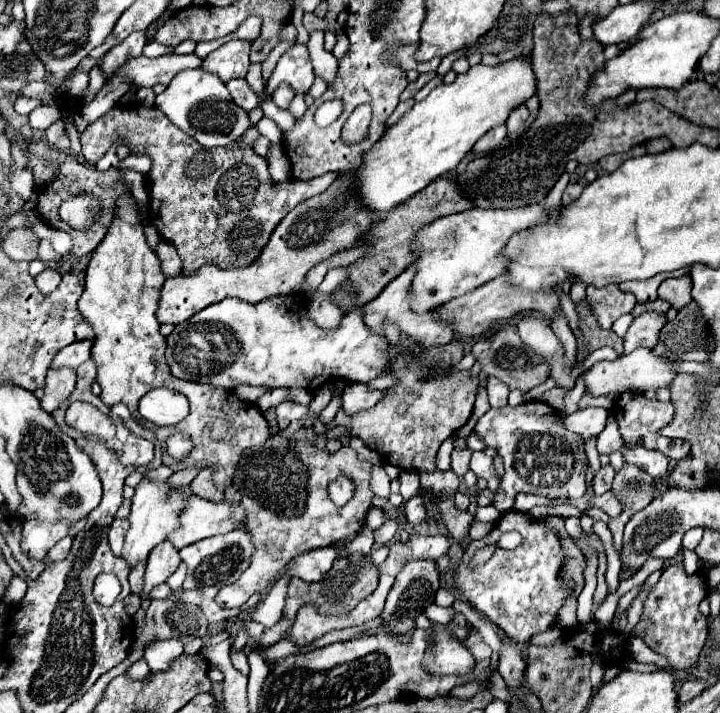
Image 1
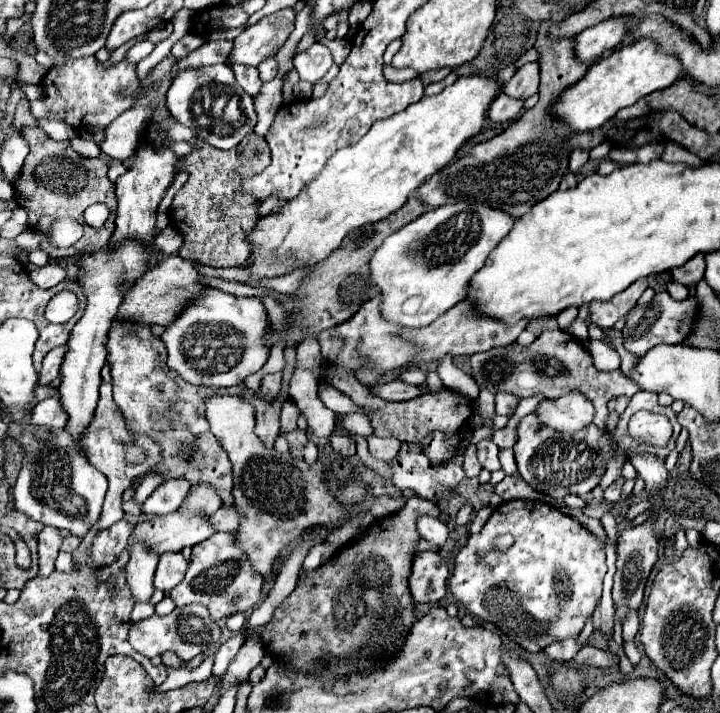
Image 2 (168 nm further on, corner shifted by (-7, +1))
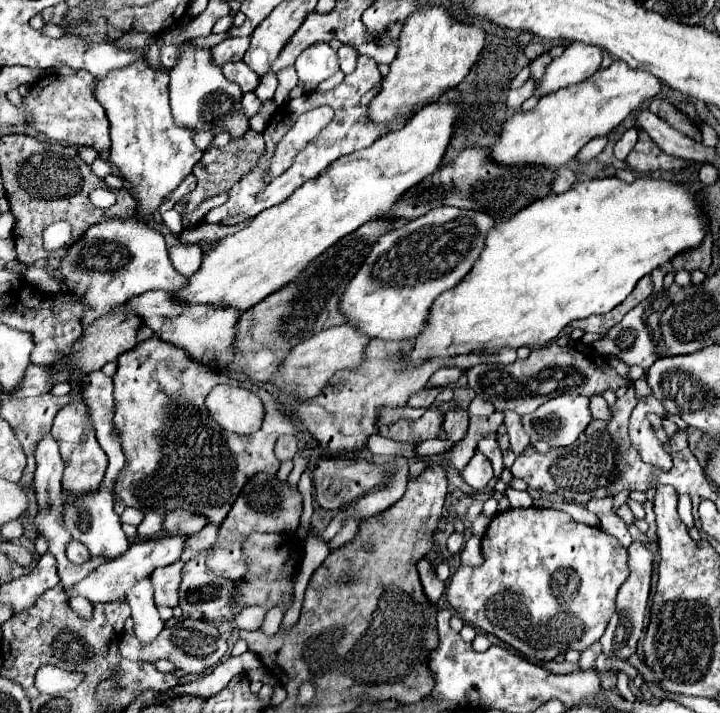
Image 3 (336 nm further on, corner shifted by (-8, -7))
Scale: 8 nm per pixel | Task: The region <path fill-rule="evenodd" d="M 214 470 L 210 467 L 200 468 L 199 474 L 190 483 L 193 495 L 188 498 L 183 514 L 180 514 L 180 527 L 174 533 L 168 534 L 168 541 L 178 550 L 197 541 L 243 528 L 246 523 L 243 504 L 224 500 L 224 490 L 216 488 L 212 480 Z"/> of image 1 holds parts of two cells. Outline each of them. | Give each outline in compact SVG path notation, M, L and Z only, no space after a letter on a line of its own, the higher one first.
M200 468L199 474L191 483L191 490L196 497L203 498L209 501L224 500L224 490L216 488L214 480L214 468Z
M191 495L180 514L180 527L168 534L168 541L181 550L197 541L243 528L245 523L246 512L240 502L216 502Z

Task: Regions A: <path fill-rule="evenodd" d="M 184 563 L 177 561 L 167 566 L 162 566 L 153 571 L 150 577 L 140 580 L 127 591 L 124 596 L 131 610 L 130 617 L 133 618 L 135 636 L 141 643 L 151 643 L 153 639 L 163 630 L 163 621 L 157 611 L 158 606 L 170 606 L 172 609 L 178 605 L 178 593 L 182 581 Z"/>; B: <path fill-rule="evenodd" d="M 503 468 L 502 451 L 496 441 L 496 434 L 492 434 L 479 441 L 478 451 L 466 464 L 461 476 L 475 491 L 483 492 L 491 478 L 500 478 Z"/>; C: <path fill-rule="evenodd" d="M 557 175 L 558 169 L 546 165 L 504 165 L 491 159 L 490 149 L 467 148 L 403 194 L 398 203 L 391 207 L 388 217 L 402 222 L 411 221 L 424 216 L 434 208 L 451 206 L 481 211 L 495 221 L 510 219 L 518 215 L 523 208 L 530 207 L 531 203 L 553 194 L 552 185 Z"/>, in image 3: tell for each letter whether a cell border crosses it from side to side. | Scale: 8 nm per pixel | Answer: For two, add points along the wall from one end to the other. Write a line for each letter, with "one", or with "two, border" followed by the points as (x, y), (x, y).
A: two, border (150, 577), (153, 591), (155, 605)
B: two, border (477, 451), (480, 451), (488, 459), (494, 475)
C: one

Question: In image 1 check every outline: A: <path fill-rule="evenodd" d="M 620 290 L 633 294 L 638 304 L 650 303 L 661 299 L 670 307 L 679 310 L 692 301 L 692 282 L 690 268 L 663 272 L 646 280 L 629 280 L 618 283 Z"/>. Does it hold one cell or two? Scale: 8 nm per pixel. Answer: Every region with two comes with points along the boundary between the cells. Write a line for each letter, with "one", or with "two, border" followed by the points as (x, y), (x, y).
A: two, border (689, 274), (665, 279), (657, 288), (658, 298)

